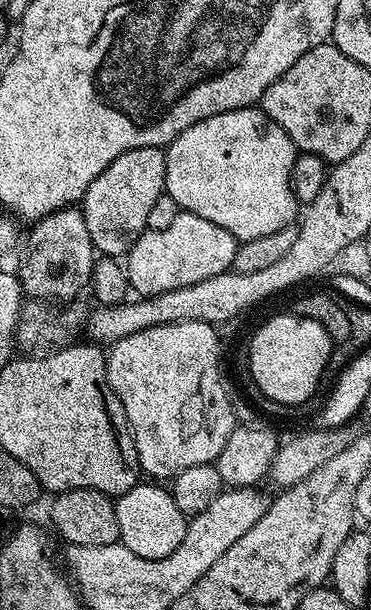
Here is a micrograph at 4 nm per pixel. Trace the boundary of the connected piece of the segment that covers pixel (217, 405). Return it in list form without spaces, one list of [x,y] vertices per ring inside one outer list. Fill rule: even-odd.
[[[182,321],[170,325],[158,325],[150,329],[142,329],[142,333],[130,333],[130,337],[122,337],[122,341],[111,344],[107,352],[108,384],[114,389],[128,418],[128,427],[132,430],[132,440],[138,453],[140,470],[153,480],[168,481],[182,469],[190,469],[190,465],[215,463],[218,453],[222,453],[222,445],[226,445],[226,437],[230,437],[233,427],[237,426],[238,419],[232,416],[232,403],[228,400],[227,393],[224,392],[223,381],[220,380],[220,339],[216,336],[216,331],[217,328],[213,324],[202,321]]]

